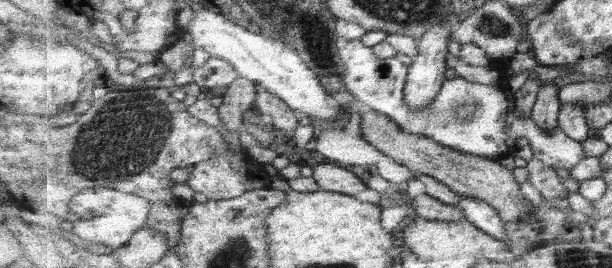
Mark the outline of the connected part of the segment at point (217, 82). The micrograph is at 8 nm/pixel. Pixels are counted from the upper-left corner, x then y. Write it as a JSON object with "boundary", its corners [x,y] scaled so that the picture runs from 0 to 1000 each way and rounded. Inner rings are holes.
{"boundary":[[[343,209],[322,250],[315,250],[314,299],[340,347],[366,340],[389,287],[382,246],[369,224]]]}

